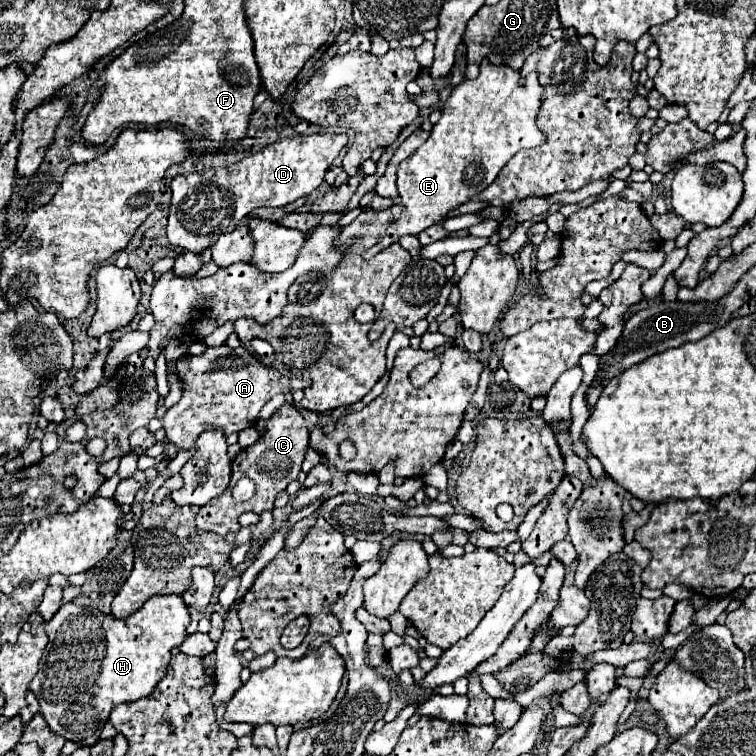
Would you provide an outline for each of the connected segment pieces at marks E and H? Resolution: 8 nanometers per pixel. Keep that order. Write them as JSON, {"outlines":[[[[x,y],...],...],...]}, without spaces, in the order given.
{"outlines":[[[[485,58],[475,80],[467,78],[451,90],[441,110],[441,120],[433,124],[427,142],[419,146],[415,156],[409,156],[397,168],[399,198],[405,206],[401,218],[387,228],[387,234],[377,246],[363,252],[365,260],[397,242],[401,236],[419,234],[421,230],[441,222],[449,210],[485,190],[511,156],[519,150],[537,148],[545,142],[545,136],[535,126],[541,106],[537,72],[531,72],[525,84],[519,80],[519,70],[513,70],[507,64],[491,64]]],[[[177,594],[151,596],[127,618],[115,618],[73,602],[63,604],[45,626],[49,644],[39,672],[29,684],[49,728],[81,746],[93,746],[115,704],[145,698],[165,676],[171,650],[185,640],[189,622],[189,606]]]]}

